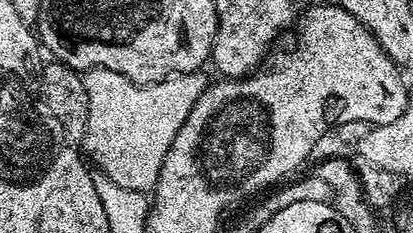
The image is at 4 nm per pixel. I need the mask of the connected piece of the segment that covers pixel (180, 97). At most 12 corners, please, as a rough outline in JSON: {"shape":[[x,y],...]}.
{"shape":[[203,72],[83,74],[82,149],[123,188],[154,191]]}

